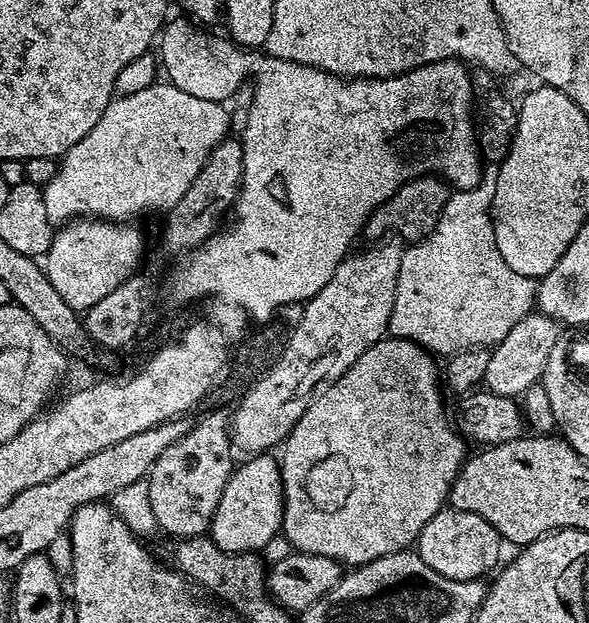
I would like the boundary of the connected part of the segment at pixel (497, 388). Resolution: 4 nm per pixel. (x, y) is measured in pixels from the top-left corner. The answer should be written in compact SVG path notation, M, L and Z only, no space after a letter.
M532 313L521 317L509 333L499 343L490 348L489 367L485 370L482 382L486 390L515 399L523 395L531 386L538 384L545 373L545 365L549 361L549 353L560 346L559 330L561 324L542 313Z

